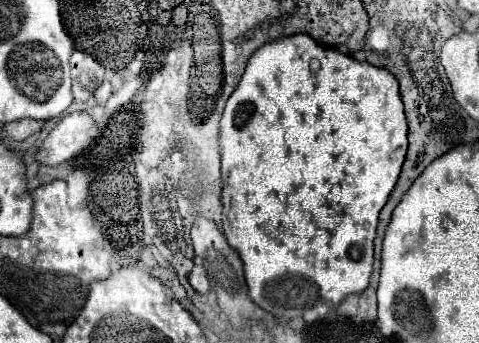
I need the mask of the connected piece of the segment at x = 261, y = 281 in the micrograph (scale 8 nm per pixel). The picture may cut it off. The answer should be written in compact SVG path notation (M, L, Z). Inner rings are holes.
M297 33L297 35L289 35L289 37L281 37L281 39L273 39L265 45L261 45L247 61L247 67L245 67L245 73L237 85L237 89L233 91L233 95L227 99L227 105L225 105L225 111L223 111L223 117L221 117L221 123L219 123L219 147L221 147L221 179L225 181L223 183L223 193L221 193L221 203L223 203L223 231L227 235L227 241L229 245L239 253L241 261L243 261L243 267L245 267L245 279L247 279L247 287L249 287L249 297L259 305L263 307L265 311L281 317L283 321L289 321L293 317L303 317L305 323L313 323L321 317L325 317L327 313L331 313L333 309L337 309L337 305L351 293L361 293L367 289L369 285L369 277L371 277L371 269L373 269L373 239L375 239L375 229L377 229L377 219L379 219L379 211L383 209L389 193L393 191L395 183L397 183L397 177L401 173L401 165L405 161L405 155L407 155L407 119L405 119L405 113L403 113L403 101L401 101L401 93L399 93L399 81L383 67L375 67L367 61L359 63L357 59L353 59L351 55L343 55L339 53L337 49L333 47L327 47L327 45L321 45L319 41L315 41L311 35L305 35L305 33Z

